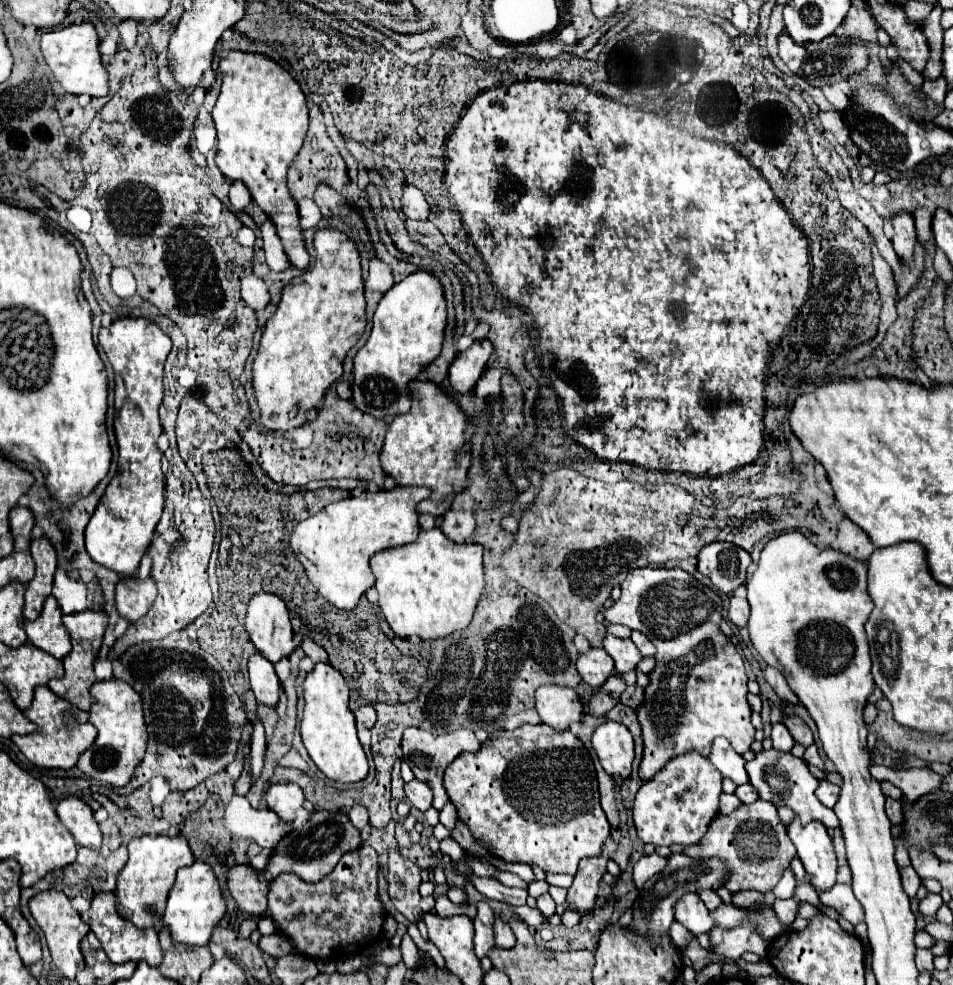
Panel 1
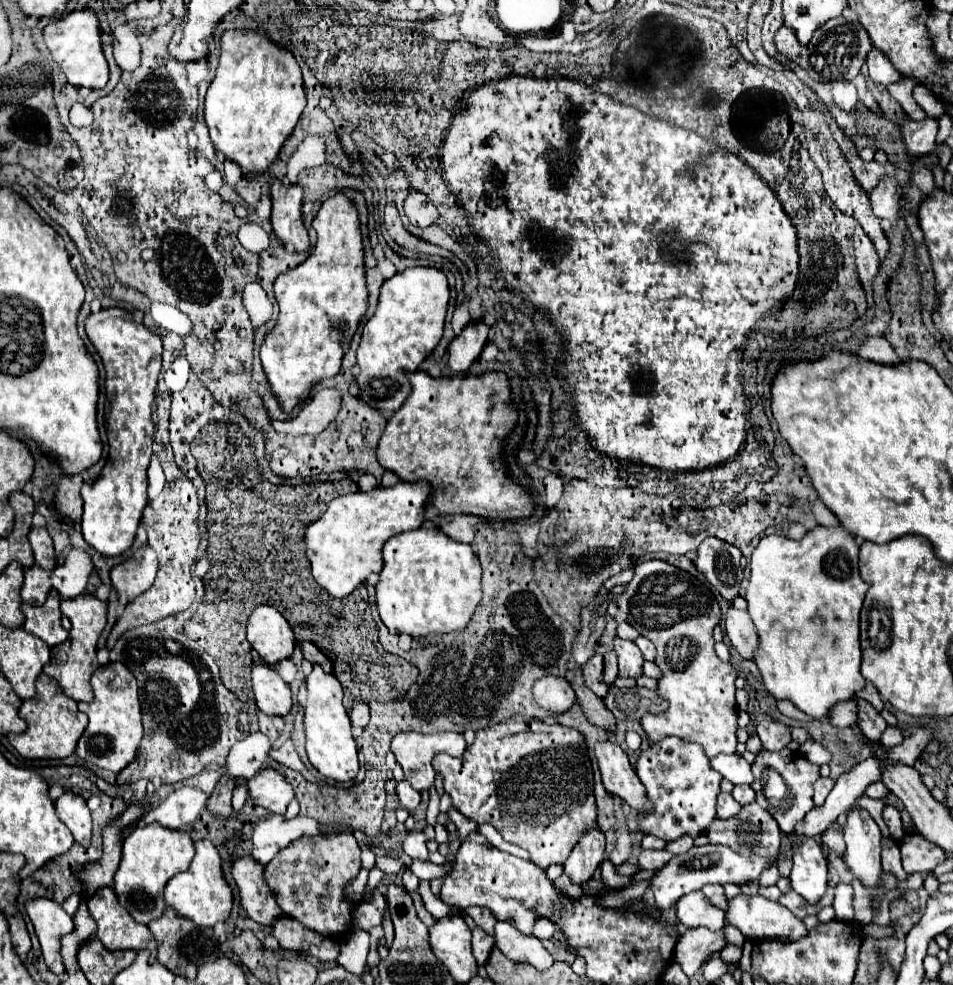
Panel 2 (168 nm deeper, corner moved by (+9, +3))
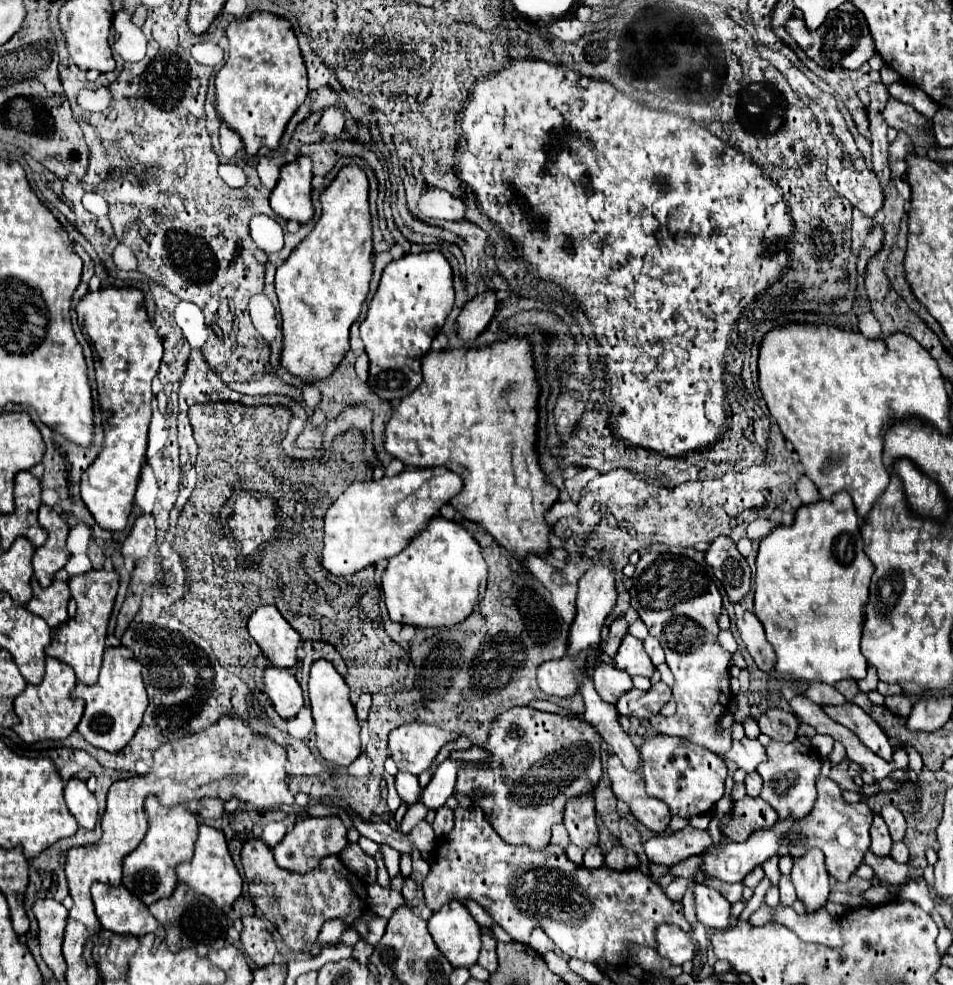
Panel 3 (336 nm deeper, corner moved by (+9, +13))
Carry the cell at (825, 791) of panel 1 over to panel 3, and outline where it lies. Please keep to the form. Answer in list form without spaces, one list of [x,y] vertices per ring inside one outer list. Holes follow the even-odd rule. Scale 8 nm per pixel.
[[[819,776],[815,806],[803,818],[803,830],[799,830],[799,834],[795,834],[797,838],[807,836],[807,840],[801,846],[797,846],[797,850],[793,850],[791,856],[795,858],[795,854],[803,854],[805,848],[817,846],[825,854],[827,872],[831,876],[835,876],[837,880],[847,880],[857,870],[857,866],[863,862],[863,854],[869,850],[871,820],[873,820],[873,816],[865,802],[859,802],[859,806],[849,806],[849,803],[845,802],[841,796],[839,784],[835,784],[835,780],[831,780],[831,778]]]

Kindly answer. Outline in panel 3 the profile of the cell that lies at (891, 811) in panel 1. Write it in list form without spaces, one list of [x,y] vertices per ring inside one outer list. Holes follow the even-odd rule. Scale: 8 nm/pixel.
[[[883,806],[881,816],[885,818],[885,822],[889,826],[889,832],[891,832],[893,842],[903,840],[903,834],[905,834],[905,816],[901,814],[901,810],[897,810],[893,806]]]

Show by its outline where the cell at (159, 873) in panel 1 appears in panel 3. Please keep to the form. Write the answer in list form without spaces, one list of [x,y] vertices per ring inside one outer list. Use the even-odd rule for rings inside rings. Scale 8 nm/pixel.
[[[147,798],[145,800],[145,814],[147,814],[147,820],[149,820],[149,830],[145,834],[145,838],[141,840],[141,844],[129,854],[125,856],[123,860],[123,886],[135,894],[143,904],[151,906],[153,902],[157,900],[163,900],[163,898],[169,898],[171,892],[175,890],[177,886],[177,878],[175,878],[175,868],[181,864],[181,862],[189,862],[191,854],[193,854],[193,844],[195,844],[195,838],[197,838],[197,818],[195,814],[191,814],[183,804],[179,806],[161,806],[155,798]]]

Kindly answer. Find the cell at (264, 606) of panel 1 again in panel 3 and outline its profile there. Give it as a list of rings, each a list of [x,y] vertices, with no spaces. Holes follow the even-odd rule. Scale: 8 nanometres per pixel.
[[[273,604],[259,606],[251,614],[247,628],[249,628],[251,638],[259,644],[263,654],[277,668],[291,668],[297,662],[295,650],[301,642],[301,636],[281,616],[277,606],[273,606]]]

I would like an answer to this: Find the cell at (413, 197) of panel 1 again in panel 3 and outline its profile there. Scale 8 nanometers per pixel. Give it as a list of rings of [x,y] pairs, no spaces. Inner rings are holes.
[[[425,188],[419,198],[419,210],[427,218],[443,220],[461,220],[465,204],[459,198],[453,198],[449,192],[439,188]]]

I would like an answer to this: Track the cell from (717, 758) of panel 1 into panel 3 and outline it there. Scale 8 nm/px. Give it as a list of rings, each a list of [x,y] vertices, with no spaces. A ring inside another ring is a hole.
[[[743,738],[741,742],[733,742],[731,750],[727,750],[725,754],[721,754],[725,760],[733,762],[739,770],[751,774],[755,772],[755,768],[763,762],[765,758],[765,748],[759,744],[759,740],[749,740]]]

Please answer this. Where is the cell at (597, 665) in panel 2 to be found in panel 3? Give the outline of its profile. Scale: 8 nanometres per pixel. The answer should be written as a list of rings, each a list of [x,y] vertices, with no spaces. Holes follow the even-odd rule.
[[[599,662],[595,666],[593,682],[595,682],[595,690],[599,692],[599,696],[611,704],[615,704],[623,692],[633,688],[631,676],[623,670],[617,670],[609,662]]]

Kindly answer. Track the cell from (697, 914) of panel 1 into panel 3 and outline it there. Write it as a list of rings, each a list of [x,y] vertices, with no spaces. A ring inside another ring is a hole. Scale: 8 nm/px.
[[[701,882],[693,884],[695,896],[695,910],[697,920],[709,928],[725,928],[729,924],[729,910],[731,904],[715,890],[709,890]]]

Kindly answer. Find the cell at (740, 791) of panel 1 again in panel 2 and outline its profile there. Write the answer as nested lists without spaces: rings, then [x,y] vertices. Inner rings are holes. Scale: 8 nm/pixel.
[[[735,786],[731,794],[733,794],[733,798],[739,804],[751,804],[751,802],[755,802],[755,792],[753,792],[751,786]]]

